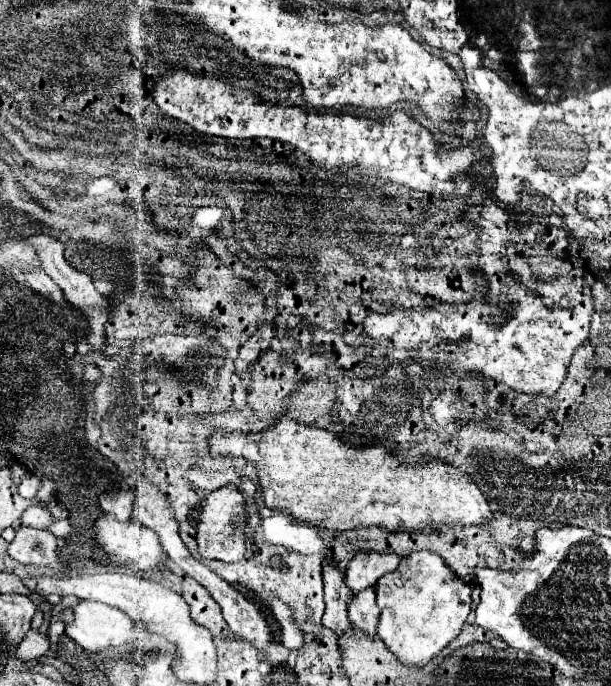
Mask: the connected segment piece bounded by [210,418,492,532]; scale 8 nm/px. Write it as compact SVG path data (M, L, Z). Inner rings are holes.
M280 418L274 428L256 434L242 432L214 432L210 438L210 452L214 456L244 456L258 464L260 486L264 494L264 504L272 510L292 514L294 518L308 522L312 526L322 526L328 530L354 530L360 526L382 526L388 532L396 530L428 530L428 526L442 524L484 524L492 518L490 506L472 478L460 470L454 470L442 460L428 464L402 464L392 452L396 444L370 444L362 452L356 452L352 444L342 440L332 430L322 430L316 426L304 426L288 418Z

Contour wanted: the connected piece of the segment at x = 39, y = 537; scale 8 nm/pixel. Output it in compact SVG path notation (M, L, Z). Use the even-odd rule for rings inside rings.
M28 526L16 528L16 536L8 546L8 554L22 564L38 564L38 566L60 564L56 556L54 534Z

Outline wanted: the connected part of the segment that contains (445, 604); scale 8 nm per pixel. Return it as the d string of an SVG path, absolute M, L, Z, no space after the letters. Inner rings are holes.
M420 550L406 556L394 572L384 574L376 582L376 604L380 608L378 636L392 654L404 664L424 666L440 654L440 650L460 634L468 614L472 586L462 582L432 550Z

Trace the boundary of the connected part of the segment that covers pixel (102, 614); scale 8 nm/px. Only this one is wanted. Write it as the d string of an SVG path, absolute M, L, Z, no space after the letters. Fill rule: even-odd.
M78 600L70 606L74 620L66 624L64 634L70 636L84 650L96 652L108 646L136 644L142 630L132 630L126 624L126 614L122 610L104 606L92 600Z

